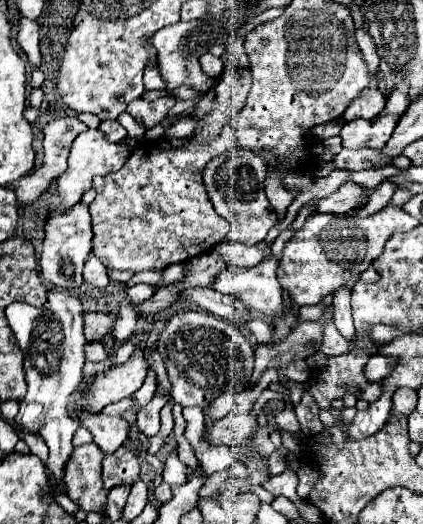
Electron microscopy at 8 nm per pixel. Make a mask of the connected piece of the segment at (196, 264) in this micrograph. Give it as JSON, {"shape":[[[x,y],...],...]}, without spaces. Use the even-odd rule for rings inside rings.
{"shape":[[[214,248],[212,252],[194,256],[186,264],[186,282],[182,286],[210,286],[212,278],[228,268],[222,254]]]}

